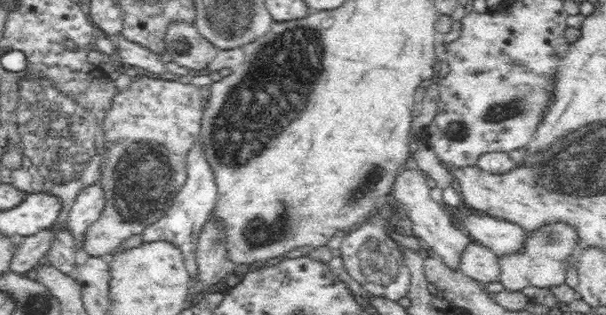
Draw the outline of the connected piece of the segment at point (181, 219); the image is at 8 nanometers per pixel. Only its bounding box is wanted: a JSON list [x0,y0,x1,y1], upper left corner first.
[140,146,217,280]

